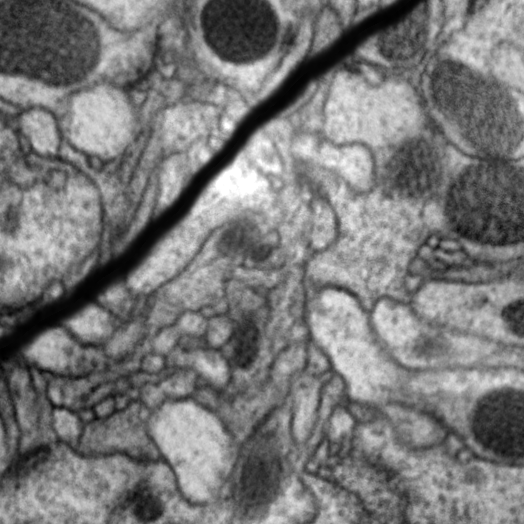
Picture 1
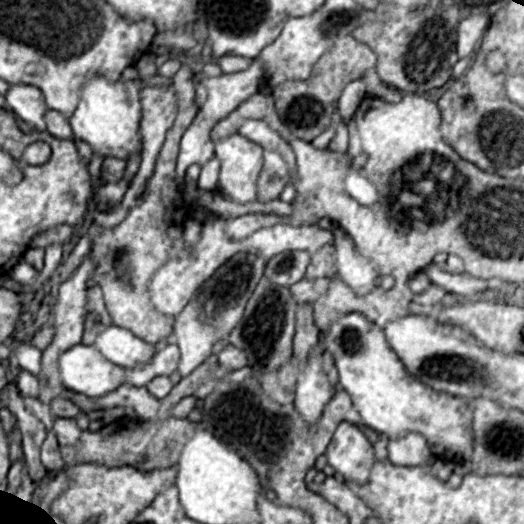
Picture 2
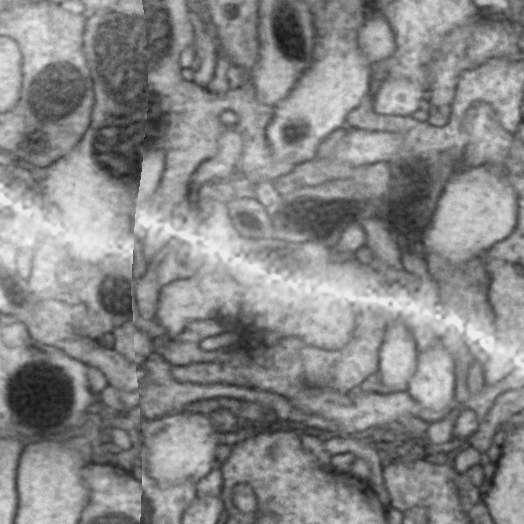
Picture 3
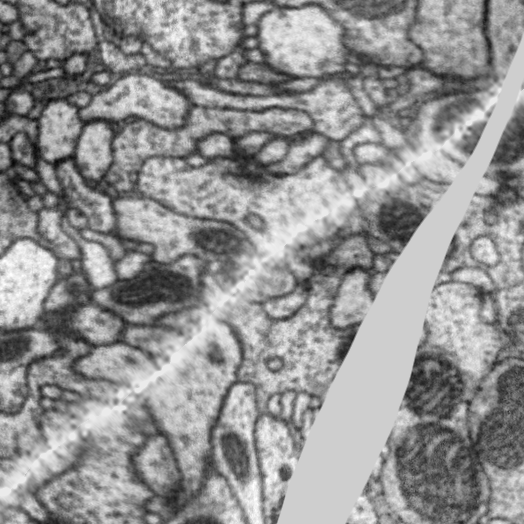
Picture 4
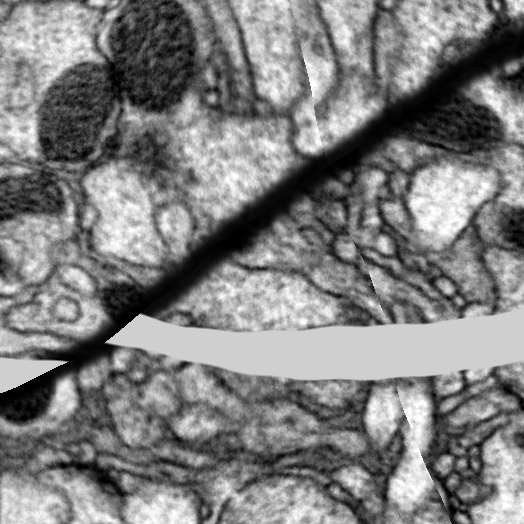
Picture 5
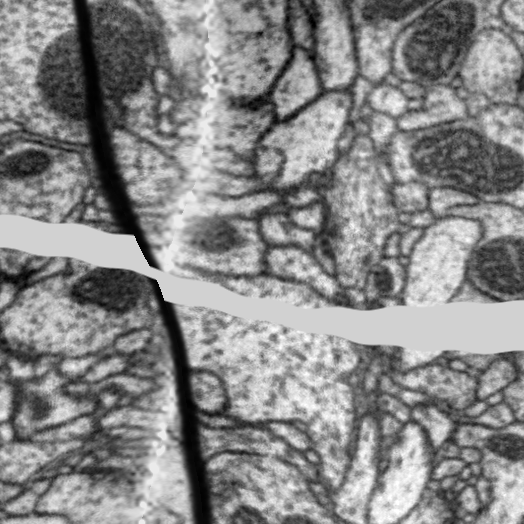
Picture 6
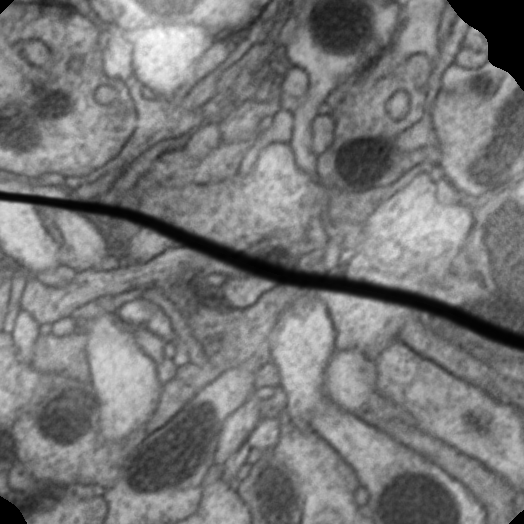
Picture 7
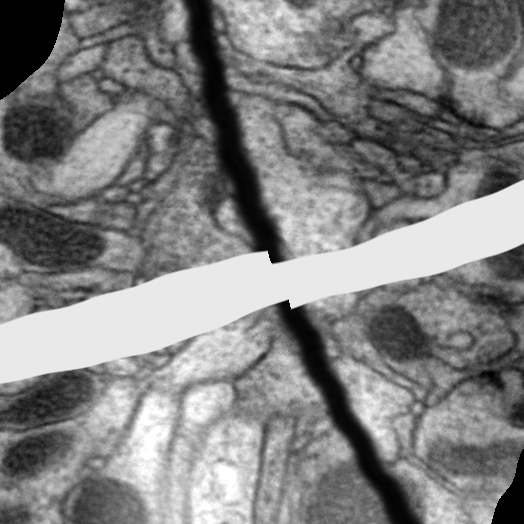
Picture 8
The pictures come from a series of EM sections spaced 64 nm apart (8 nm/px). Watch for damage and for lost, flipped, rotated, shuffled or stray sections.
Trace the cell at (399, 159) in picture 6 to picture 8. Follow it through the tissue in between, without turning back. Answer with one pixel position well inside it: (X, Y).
(5, 237)

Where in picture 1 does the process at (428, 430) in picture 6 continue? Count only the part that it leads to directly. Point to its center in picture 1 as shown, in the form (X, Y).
(92, 359)

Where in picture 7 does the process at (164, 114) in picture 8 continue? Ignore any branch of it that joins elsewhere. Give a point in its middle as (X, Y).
(101, 304)

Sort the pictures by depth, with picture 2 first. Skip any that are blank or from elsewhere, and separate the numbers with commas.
2, 3, 4, 1, 5, 7, 8, 6

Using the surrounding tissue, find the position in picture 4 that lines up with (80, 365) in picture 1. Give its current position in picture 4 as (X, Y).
(54, 153)

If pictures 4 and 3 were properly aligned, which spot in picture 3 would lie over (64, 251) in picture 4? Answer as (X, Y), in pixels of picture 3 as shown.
(414, 258)

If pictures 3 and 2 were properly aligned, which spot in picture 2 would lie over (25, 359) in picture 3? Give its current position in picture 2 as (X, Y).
(276, 4)

